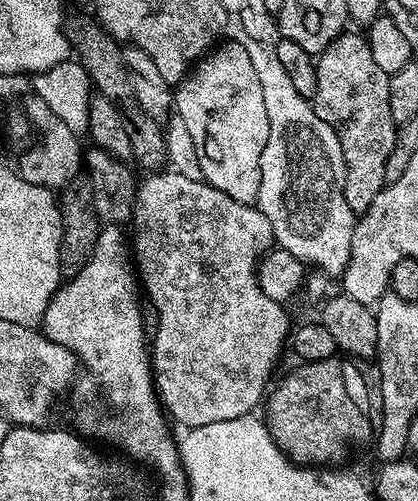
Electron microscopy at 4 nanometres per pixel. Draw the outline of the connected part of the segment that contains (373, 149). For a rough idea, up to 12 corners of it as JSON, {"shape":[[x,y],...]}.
{"shape":[[364,35],[316,57],[315,114],[339,138],[355,214],[385,187],[399,125]]}

